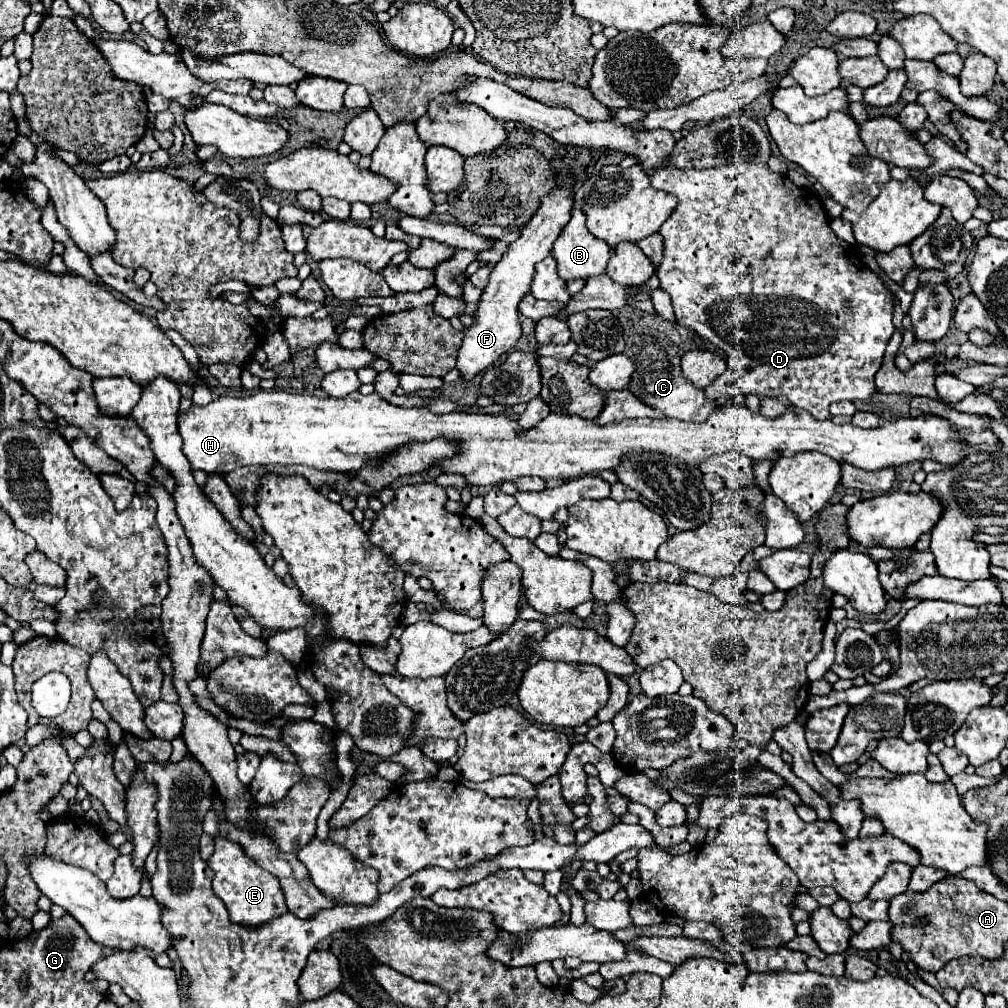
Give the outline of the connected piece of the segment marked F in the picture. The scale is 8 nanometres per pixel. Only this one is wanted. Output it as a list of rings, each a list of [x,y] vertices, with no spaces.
[[[568,174],[568,180],[564,184],[552,188],[540,200],[538,210],[532,214],[528,224],[520,230],[520,238],[508,246],[506,254],[492,268],[490,282],[480,296],[478,310],[474,314],[474,322],[470,326],[466,326],[466,330],[464,330],[464,340],[462,340],[462,346],[458,350],[458,358],[456,358],[456,368],[458,368],[460,378],[464,382],[474,380],[480,372],[488,370],[494,362],[500,360],[500,356],[504,352],[514,348],[516,340],[520,338],[518,304],[530,292],[536,262],[544,260],[550,254],[552,244],[556,242],[562,228],[570,220],[570,210],[574,204],[574,198],[572,198],[574,182],[576,182],[574,174]]]

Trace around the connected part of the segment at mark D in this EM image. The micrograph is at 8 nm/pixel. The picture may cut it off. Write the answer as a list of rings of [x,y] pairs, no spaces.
[[[726,164],[726,166],[716,166],[716,168],[704,168],[704,170],[680,170],[674,166],[664,166],[662,170],[656,170],[650,174],[650,184],[656,190],[670,192],[678,198],[678,206],[674,214],[662,224],[660,234],[664,238],[664,258],[656,270],[656,276],[660,280],[660,290],[670,294],[676,322],[680,326],[686,326],[706,338],[708,342],[716,344],[720,350],[726,354],[728,368],[722,376],[714,380],[706,388],[706,396],[710,400],[718,400],[722,396],[738,396],[738,394],[754,394],[758,398],[778,398],[784,396],[790,400],[790,406],[796,410],[806,410],[812,414],[816,420],[828,420],[830,418],[830,404],[840,402],[840,400],[868,400],[876,392],[874,376],[882,366],[886,346],[894,334],[894,324],[892,324],[892,314],[896,300],[888,292],[888,288],[882,284],[882,280],[862,262],[856,246],[840,240],[832,228],[830,228],[830,218],[826,216],[820,198],[814,192],[802,190],[796,184],[790,182],[788,176],[776,174],[768,168],[768,164]]]

